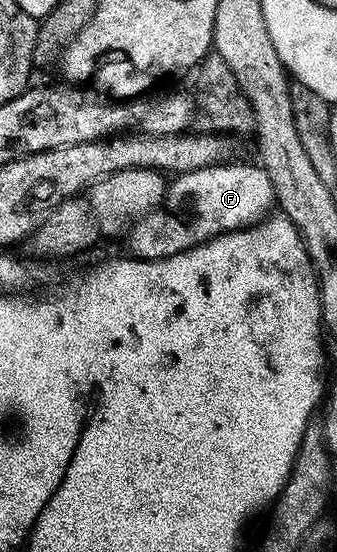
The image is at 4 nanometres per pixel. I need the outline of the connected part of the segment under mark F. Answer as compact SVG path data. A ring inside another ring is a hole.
M251 162L251 164L234 163L213 164L200 170L177 173L167 183L166 197L163 198L162 203L130 225L124 236L126 248L130 251L127 253L135 260L168 258L172 254L187 252L192 246L202 244L214 236L249 228L251 224L265 220L267 216L271 215L276 201L272 190L272 182L263 170L262 165L257 162Z

